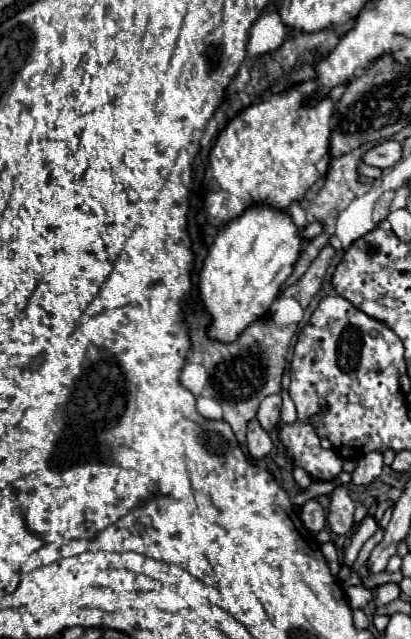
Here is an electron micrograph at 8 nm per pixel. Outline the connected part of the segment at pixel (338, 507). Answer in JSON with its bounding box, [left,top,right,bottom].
[329,484,355,534]

